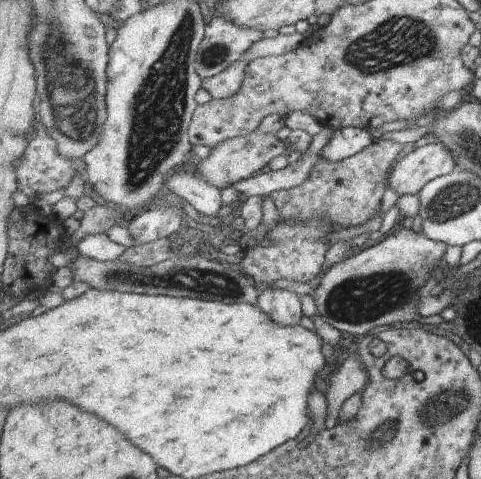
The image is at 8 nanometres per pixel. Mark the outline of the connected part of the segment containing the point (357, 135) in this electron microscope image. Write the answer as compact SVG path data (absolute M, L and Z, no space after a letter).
M345 128L337 129L337 136L329 142L322 152L329 162L341 162L347 160L355 154L359 154L374 144L375 138L371 134L371 129Z

